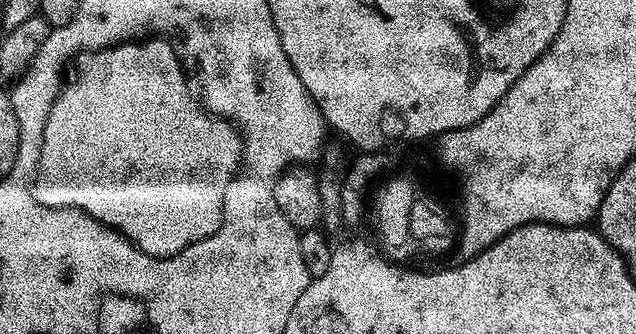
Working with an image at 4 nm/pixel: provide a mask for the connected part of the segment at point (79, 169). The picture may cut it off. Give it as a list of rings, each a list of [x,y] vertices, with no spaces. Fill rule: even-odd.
[[[148,36],[143,40],[122,42],[119,46],[108,46],[105,50],[89,50],[75,59],[75,65],[76,75],[73,76],[72,83],[70,78],[67,85],[61,89],[46,120],[40,149],[40,163],[34,167],[36,186],[31,187],[32,195],[37,202],[41,202],[44,206],[70,206],[73,210],[84,210],[105,226],[119,230],[134,243],[135,249],[155,258],[173,258],[186,248],[190,248],[190,244],[198,244],[198,240],[206,240],[206,236],[214,236],[214,232],[218,232],[224,219],[226,184],[230,184],[242,161],[242,138],[236,126],[215,114],[209,114],[198,101],[186,77],[184,67],[172,50],[172,44],[163,36]]]

